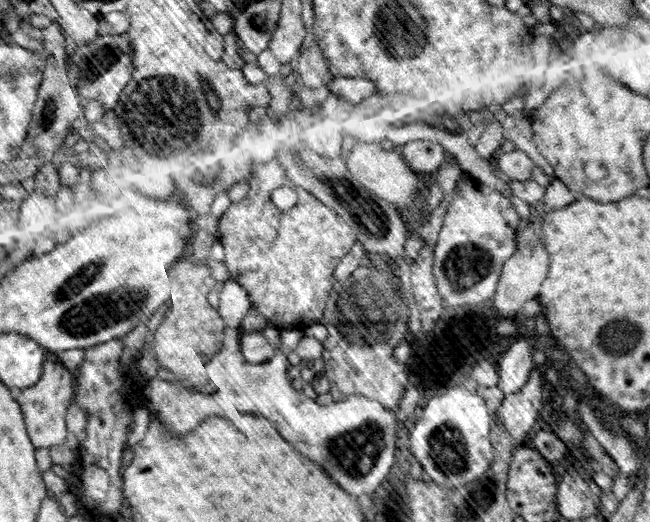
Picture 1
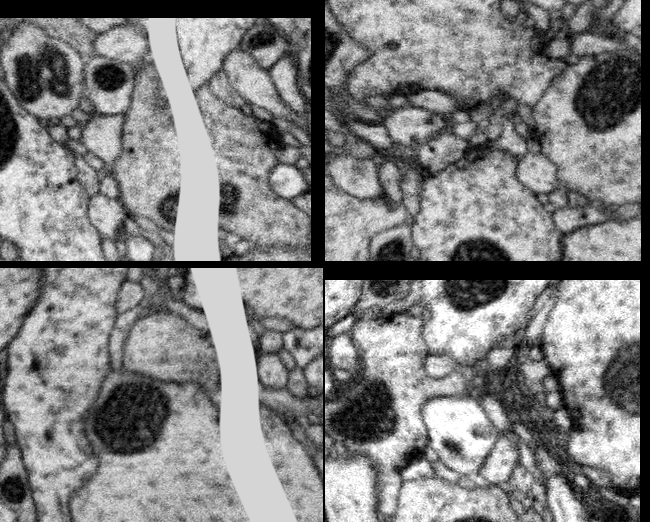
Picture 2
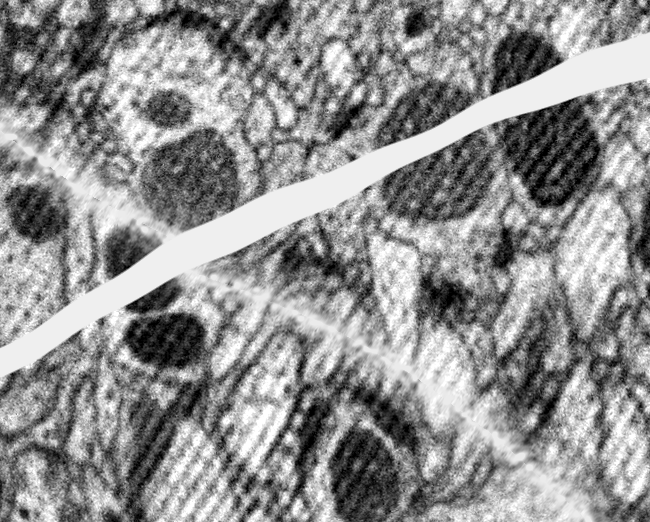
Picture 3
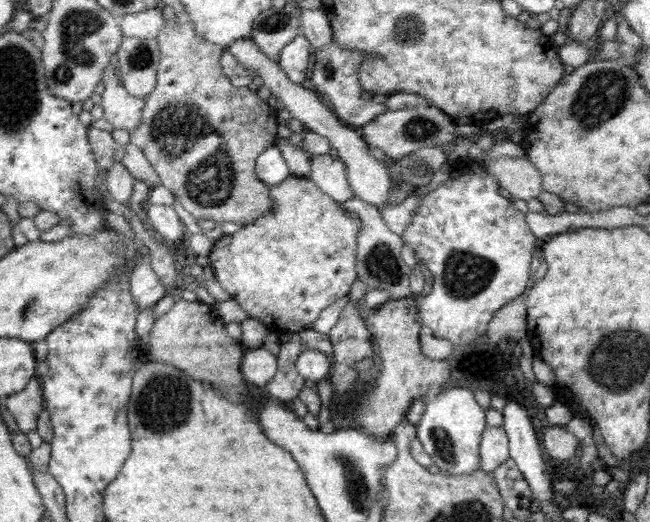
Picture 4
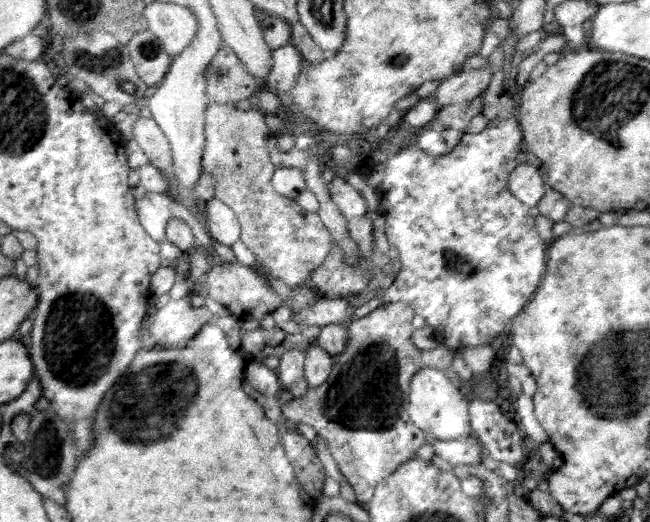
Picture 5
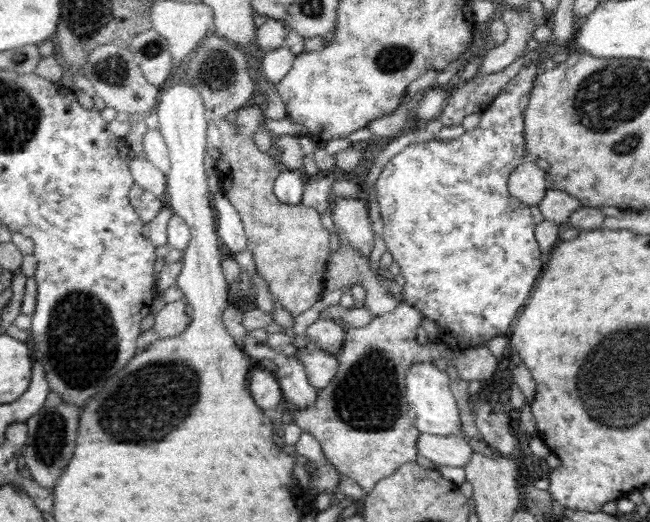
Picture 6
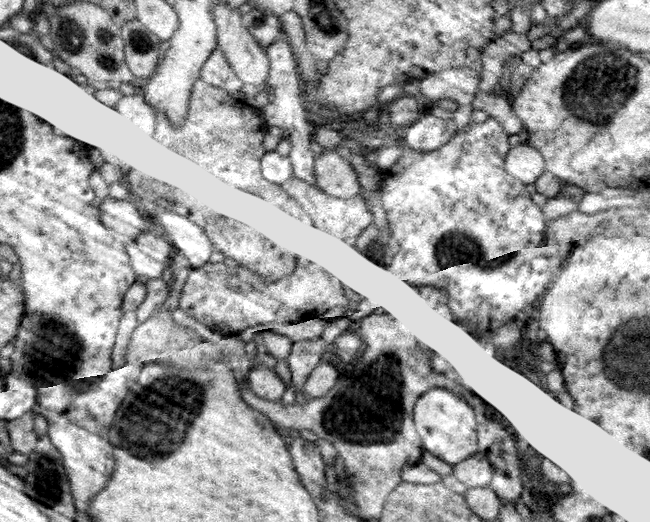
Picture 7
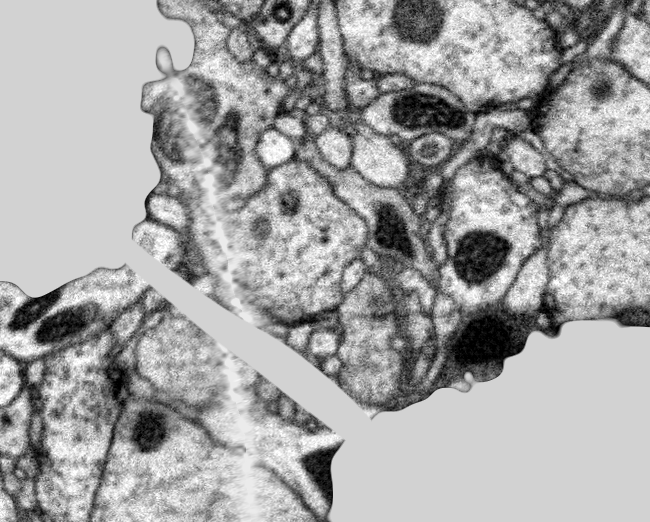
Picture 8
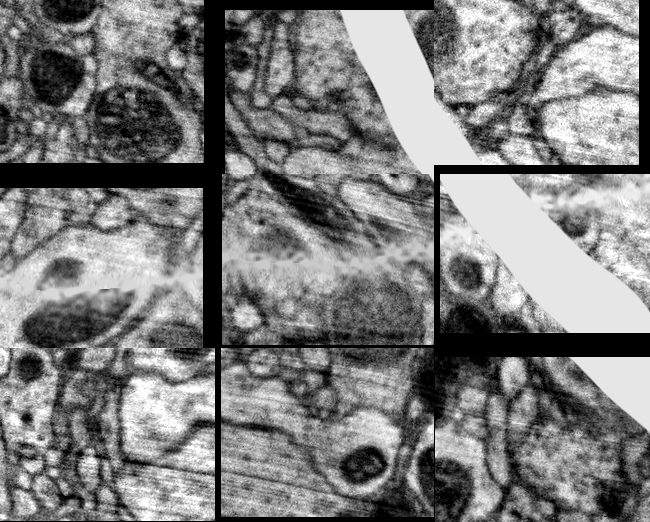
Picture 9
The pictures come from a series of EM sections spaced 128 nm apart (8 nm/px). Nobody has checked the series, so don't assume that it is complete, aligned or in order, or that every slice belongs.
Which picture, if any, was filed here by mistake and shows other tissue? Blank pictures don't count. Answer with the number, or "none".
3

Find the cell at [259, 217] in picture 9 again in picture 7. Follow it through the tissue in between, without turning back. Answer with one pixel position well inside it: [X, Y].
[229, 300]

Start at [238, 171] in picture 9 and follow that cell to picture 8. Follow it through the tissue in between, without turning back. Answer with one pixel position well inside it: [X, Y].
[275, 149]

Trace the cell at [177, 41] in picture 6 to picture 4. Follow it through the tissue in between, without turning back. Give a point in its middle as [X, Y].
[144, 25]

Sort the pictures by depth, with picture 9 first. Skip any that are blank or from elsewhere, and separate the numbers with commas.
9, 1, 8, 4, 2, 7, 5, 6

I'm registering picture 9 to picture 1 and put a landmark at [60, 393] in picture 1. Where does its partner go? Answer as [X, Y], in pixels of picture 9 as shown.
[35, 392]

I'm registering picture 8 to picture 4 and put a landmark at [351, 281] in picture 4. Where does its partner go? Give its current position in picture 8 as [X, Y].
[364, 260]

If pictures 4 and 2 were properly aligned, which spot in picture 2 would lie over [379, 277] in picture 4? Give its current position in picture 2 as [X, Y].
[378, 294]

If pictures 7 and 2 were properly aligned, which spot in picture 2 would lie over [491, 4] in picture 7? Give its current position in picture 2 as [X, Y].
[496, 12]

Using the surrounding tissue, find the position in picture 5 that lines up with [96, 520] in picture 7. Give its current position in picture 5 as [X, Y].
[94, 502]

